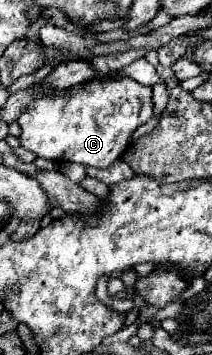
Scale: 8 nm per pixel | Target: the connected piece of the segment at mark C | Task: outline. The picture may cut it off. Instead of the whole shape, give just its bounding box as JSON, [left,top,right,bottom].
[19,76,153,168]

